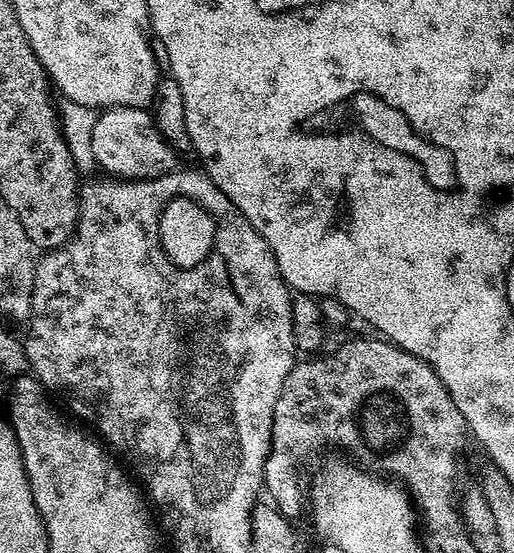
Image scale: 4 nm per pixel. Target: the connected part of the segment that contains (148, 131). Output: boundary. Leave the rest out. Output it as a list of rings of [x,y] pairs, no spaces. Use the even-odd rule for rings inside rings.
[[[115,108],[98,114],[97,121],[92,127],[91,147],[94,164],[99,169],[107,171],[108,176],[122,180],[148,180],[161,177],[165,173],[172,172],[179,163],[174,146],[158,130],[155,123],[149,121],[149,113],[146,108]]]

